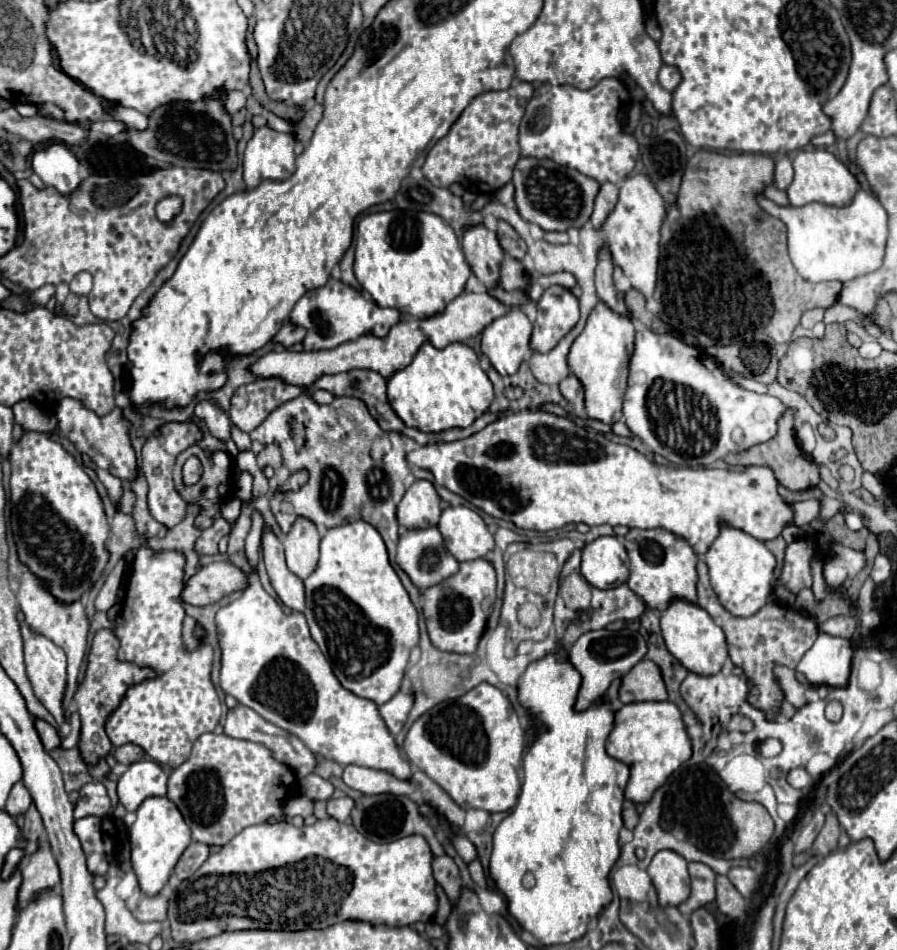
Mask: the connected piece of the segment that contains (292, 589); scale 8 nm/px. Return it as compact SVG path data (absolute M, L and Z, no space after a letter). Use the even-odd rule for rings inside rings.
M263 531L261 545L263 545L263 559L265 559L267 575L271 579L273 589L277 591L279 599L291 611L303 613L303 609L305 609L303 581L287 569L285 555L283 555L283 543L271 531Z

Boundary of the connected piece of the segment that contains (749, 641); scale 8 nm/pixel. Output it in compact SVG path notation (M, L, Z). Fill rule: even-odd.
M699 561L697 571L699 571L699 583L697 583L699 601L697 601L697 605L703 607L713 617L713 621L723 629L723 633L727 637L731 661L737 667L741 667L747 677L751 677L753 689L749 691L747 701L755 709L763 711L765 717L767 717L767 721L777 721L779 709L781 709L781 701L783 701L783 691L781 691L781 685L777 683L777 675L773 673L773 665L779 663L779 665L785 665L789 669L797 667L797 663L803 657L803 653L815 641L815 635L817 635L817 623L815 623L815 619L813 617L803 617L801 613L797 613L793 609L779 607L775 601L769 601L763 609L759 609L751 617L735 617L735 615L731 615L719 603L713 587L709 583L707 565L703 561ZM759 685L763 685L763 687L759 687Z

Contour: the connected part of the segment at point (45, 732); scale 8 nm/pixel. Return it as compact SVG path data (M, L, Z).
M35 717L35 729L37 729L39 737L41 737L41 743L43 743L45 751L51 751L51 749L55 749L55 747L61 745L61 739L59 739L55 727L51 727L47 721Z

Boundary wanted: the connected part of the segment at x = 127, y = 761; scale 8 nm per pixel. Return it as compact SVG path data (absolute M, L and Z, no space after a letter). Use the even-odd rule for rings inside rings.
M127 743L127 745L117 747L115 753L113 753L113 757L115 757L119 763L123 763L123 765L131 765L131 763L143 759L145 753L143 753L143 749L141 749L139 745L131 745L131 743Z

